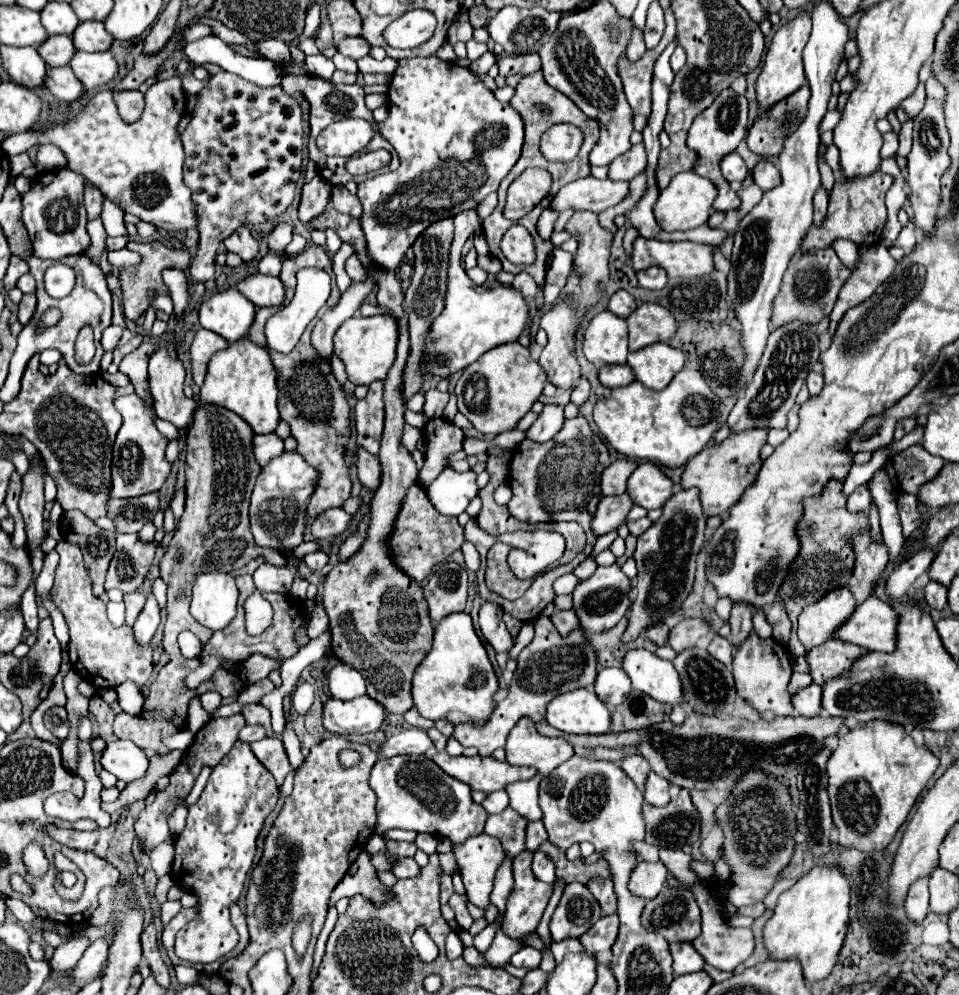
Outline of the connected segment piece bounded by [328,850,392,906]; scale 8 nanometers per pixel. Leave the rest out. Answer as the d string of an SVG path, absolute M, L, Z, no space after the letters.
M364 850L358 860L358 872L354 876L344 876L342 882L334 888L332 896L330 896L330 906L334 906L340 898L348 896L364 896L366 900L372 900L372 904L388 904L388 900L392 900L392 892L378 880L374 866L370 864L370 854Z

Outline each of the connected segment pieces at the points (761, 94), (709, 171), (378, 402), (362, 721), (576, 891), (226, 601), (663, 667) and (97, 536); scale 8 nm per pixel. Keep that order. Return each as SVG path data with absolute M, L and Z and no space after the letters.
M806 12L796 16L794 20L786 22L772 38L768 52L764 56L764 68L756 80L756 100L758 108L766 110L772 108L772 104L778 104L780 100L794 94L804 84L804 68L802 68L802 50L808 42L808 36L812 32L812 22Z
M728 88L728 90L720 92L720 96L716 96L716 100L700 116L696 116L696 120L688 132L688 148L698 154L694 172L708 178L718 188L718 196L714 200L714 210L728 212L732 208L740 208L738 194L730 188L730 184L720 172L720 158L724 154L722 150L728 150L728 152L736 150L736 146L746 136L746 126L748 126L748 100L746 100L746 96L736 94L732 88Z
M380 380L368 386L368 396L360 400L354 408L354 428L358 436L358 444L364 446L368 452L378 454L382 426L384 426L384 402L382 402L382 388Z
M368 696L354 700L328 700L322 712L322 726L338 736L376 732L384 722L384 706Z
M572 882L564 888L560 904L550 922L550 936L558 942L564 938L580 938L596 920L600 920L600 904L586 886Z
M208 572L196 576L192 588L192 616L210 630L220 630L236 616L238 588L230 574Z
M644 648L628 650L622 668L632 680L632 688L664 704L682 702L682 684L672 662L660 660Z
M68 510L62 514L60 530L68 542L80 546L94 594L104 594L104 578L112 554L116 550L116 534L98 528L90 518L86 518L78 510Z

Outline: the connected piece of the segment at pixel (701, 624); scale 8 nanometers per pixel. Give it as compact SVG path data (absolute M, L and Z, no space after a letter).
M682 620L676 628L672 628L668 636L668 646L680 654L696 644L700 636L708 634L708 624L704 620Z

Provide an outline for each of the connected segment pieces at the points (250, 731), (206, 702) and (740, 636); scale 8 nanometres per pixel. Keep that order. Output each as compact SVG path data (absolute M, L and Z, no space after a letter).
M244 726L240 732L240 740L244 740L244 742L254 742L254 740L264 738L264 736L266 736L266 732L260 726Z
M206 692L206 694L200 696L200 702L202 702L202 706L206 708L208 714L214 714L222 704L222 696L218 692Z
M734 604L728 622L732 626L730 640L738 648L746 640L746 636L750 636L750 632L754 630L752 628L752 608L746 604Z

